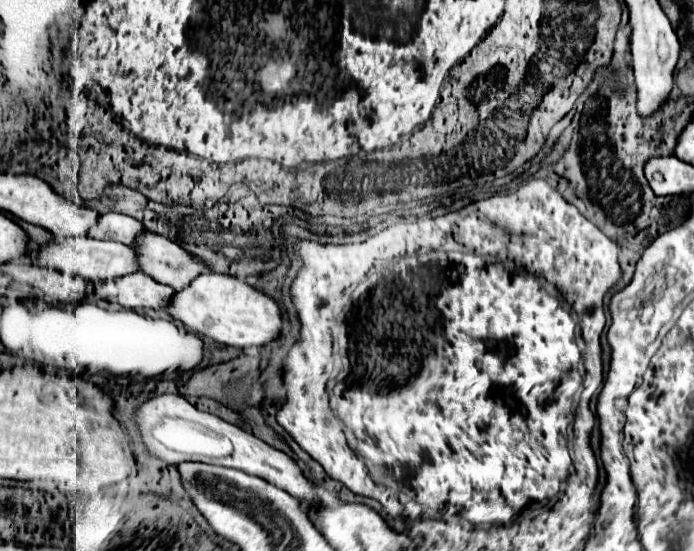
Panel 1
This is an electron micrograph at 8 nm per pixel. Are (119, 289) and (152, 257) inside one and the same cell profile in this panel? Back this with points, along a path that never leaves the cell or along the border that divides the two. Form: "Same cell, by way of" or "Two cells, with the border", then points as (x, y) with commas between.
Two cells, with the border (139, 257), (143, 259), (143, 273), (147, 274), (147, 276), (151, 276), (153, 279), (156, 279), (159, 283), (170, 285), (176, 292)

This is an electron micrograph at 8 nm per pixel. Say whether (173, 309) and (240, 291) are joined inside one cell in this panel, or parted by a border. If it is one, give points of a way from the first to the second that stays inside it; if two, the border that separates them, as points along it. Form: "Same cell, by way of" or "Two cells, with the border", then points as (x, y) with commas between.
Same cell, by way of (211, 309)

